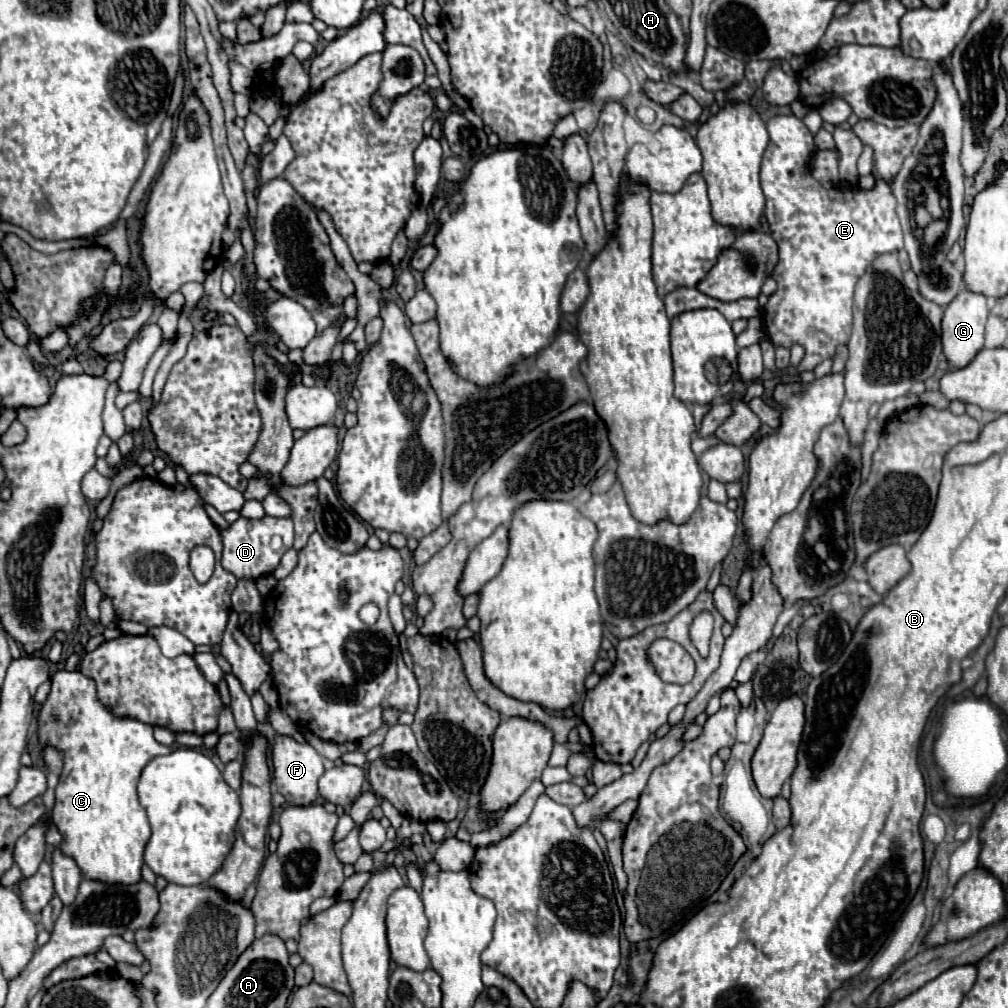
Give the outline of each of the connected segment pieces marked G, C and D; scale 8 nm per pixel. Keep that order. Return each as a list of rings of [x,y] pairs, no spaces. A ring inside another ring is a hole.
[[[960,291],[956,299],[946,307],[944,319],[942,319],[942,345],[944,345],[944,355],[950,363],[952,369],[966,367],[974,355],[982,349],[984,345],[984,327],[990,311],[986,305],[986,297],[982,293],[974,291]]]
[[[56,671],[52,675],[52,691],[40,709],[38,719],[40,745],[54,745],[64,751],[64,771],[56,785],[56,805],[52,821],[62,835],[60,851],[72,857],[84,879],[102,883],[138,883],[142,881],[144,847],[150,839],[150,823],[146,809],[140,805],[136,785],[142,769],[156,757],[168,755],[172,749],[158,743],[152,735],[152,725],[136,719],[118,719],[108,707],[96,699],[96,683],[80,671]]]
[[[264,515],[262,519],[240,517],[228,529],[222,529],[220,537],[224,543],[222,567],[232,575],[236,575],[238,579],[256,581],[278,567],[284,551],[288,551],[294,543],[294,527],[292,527],[292,519],[278,519],[270,515]]]

